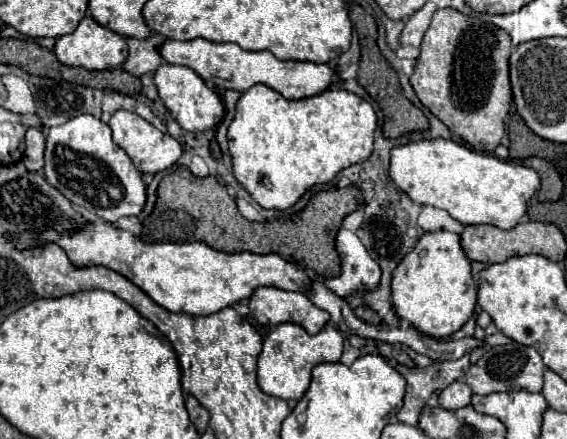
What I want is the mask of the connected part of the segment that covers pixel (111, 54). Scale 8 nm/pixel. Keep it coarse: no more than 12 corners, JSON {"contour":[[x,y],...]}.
{"contour":[[85,16],[75,32],[57,38],[67,66],[123,66],[123,36]]}

